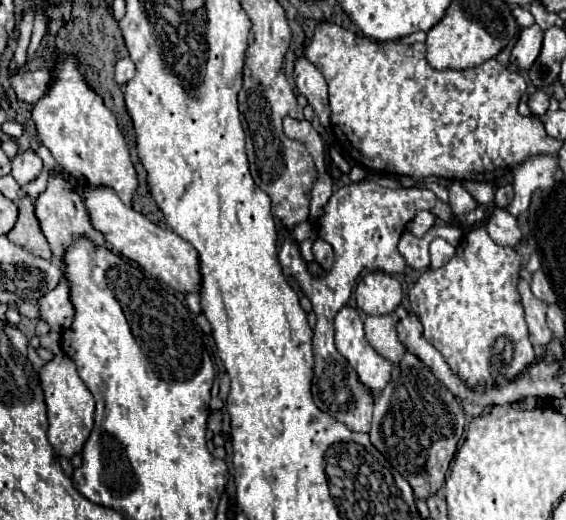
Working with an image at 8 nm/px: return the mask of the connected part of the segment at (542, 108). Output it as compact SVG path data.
M536 91L536 93L532 93L530 95L530 99L528 99L528 107L530 107L530 111L532 111L532 115L536 115L536 117L542 117L546 111L548 111L548 95L544 93L544 91Z

